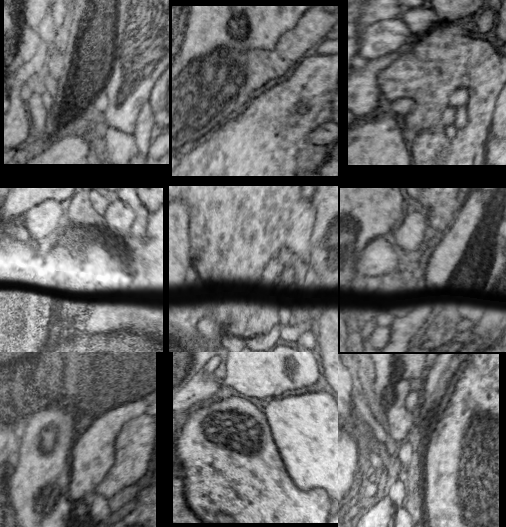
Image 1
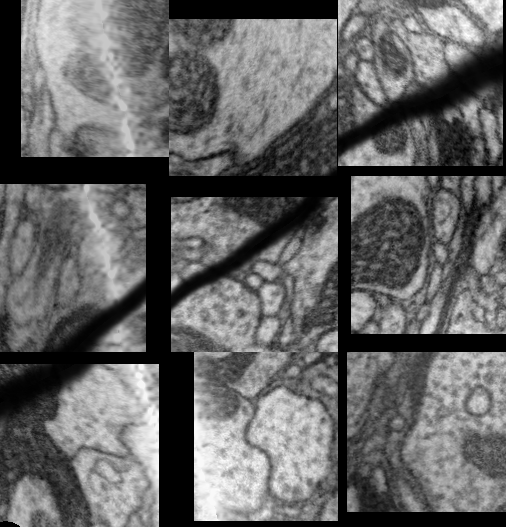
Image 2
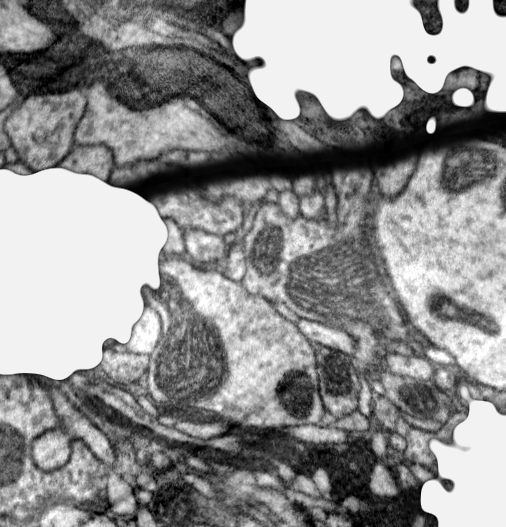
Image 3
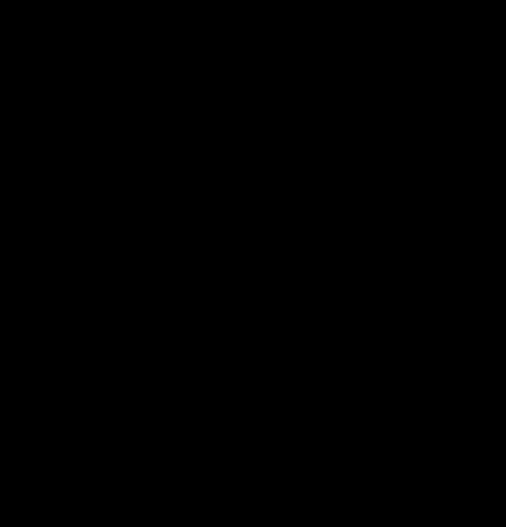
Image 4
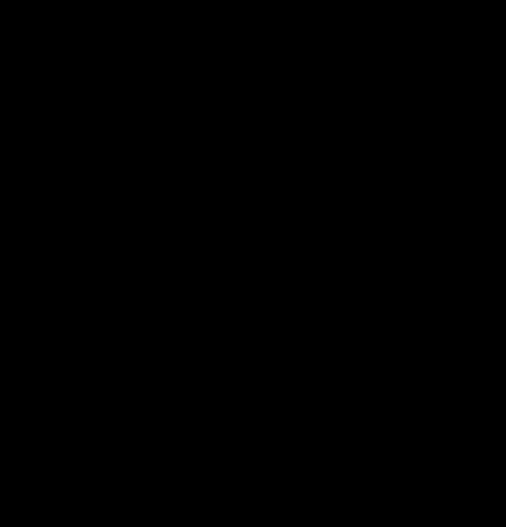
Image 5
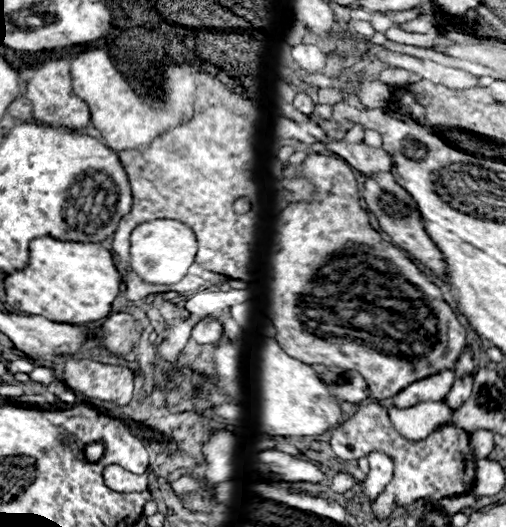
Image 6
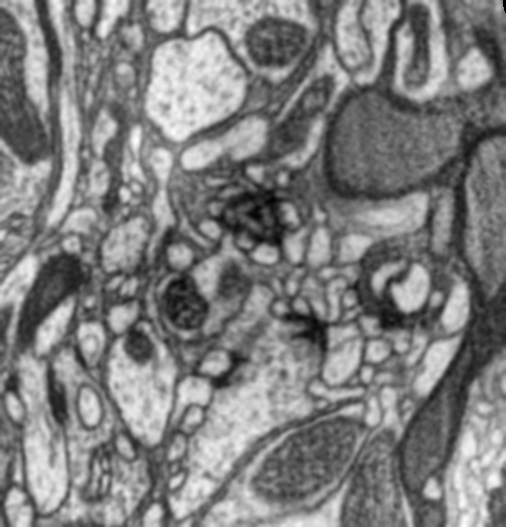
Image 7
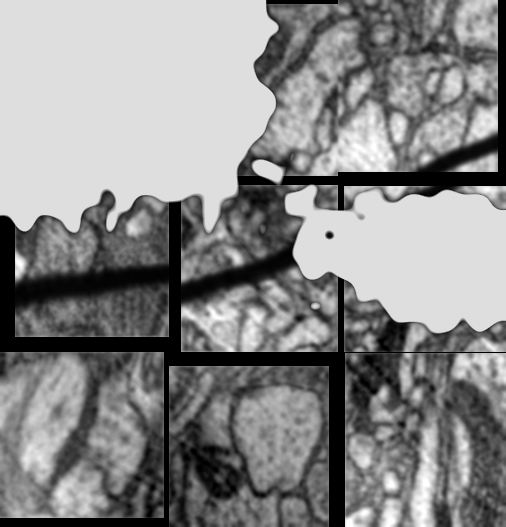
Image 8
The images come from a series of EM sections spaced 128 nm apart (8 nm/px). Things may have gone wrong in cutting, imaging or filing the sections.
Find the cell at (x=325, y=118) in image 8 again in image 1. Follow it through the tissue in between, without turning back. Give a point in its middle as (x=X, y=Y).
(x=329, y=134)

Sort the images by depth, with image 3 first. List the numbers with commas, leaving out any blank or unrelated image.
3, 2, 6, 1, 7, 8

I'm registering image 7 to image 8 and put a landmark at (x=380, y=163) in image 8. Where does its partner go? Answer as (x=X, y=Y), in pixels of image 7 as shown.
(x=134, y=400)

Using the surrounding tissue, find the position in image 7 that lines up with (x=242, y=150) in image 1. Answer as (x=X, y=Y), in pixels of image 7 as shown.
(x=265, y=403)

